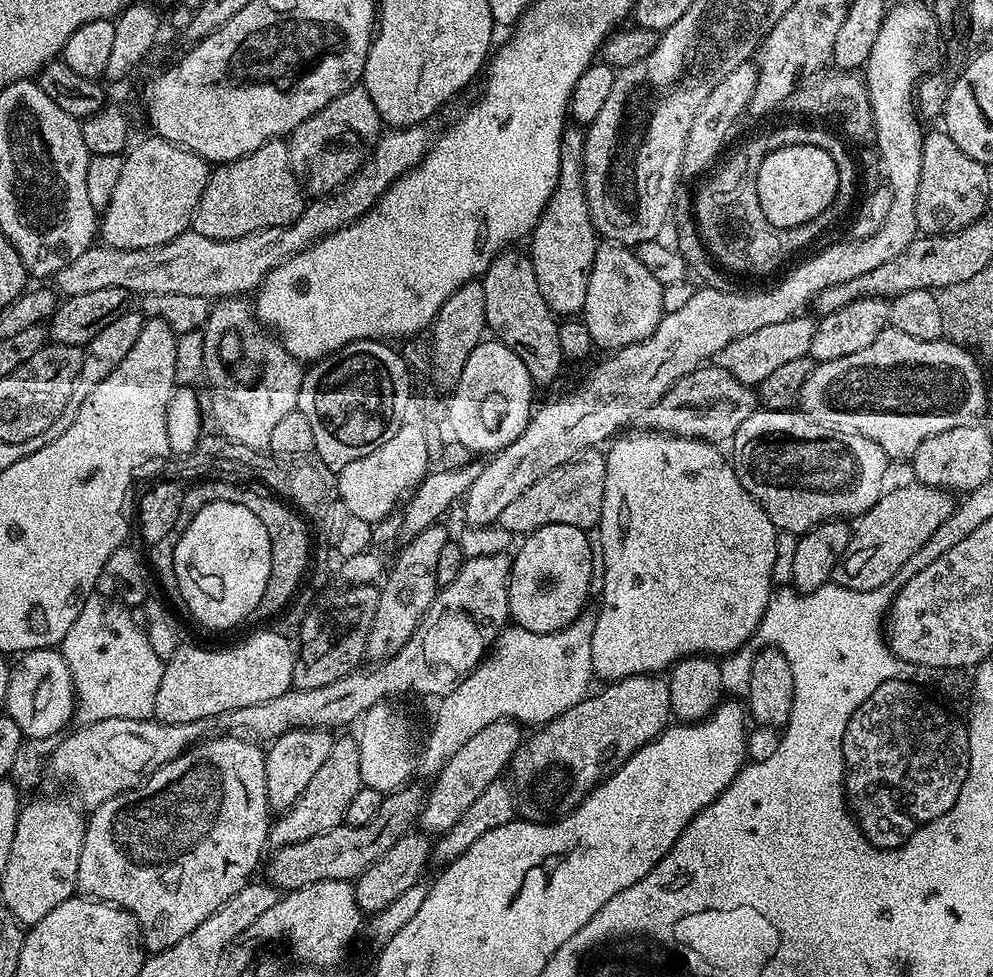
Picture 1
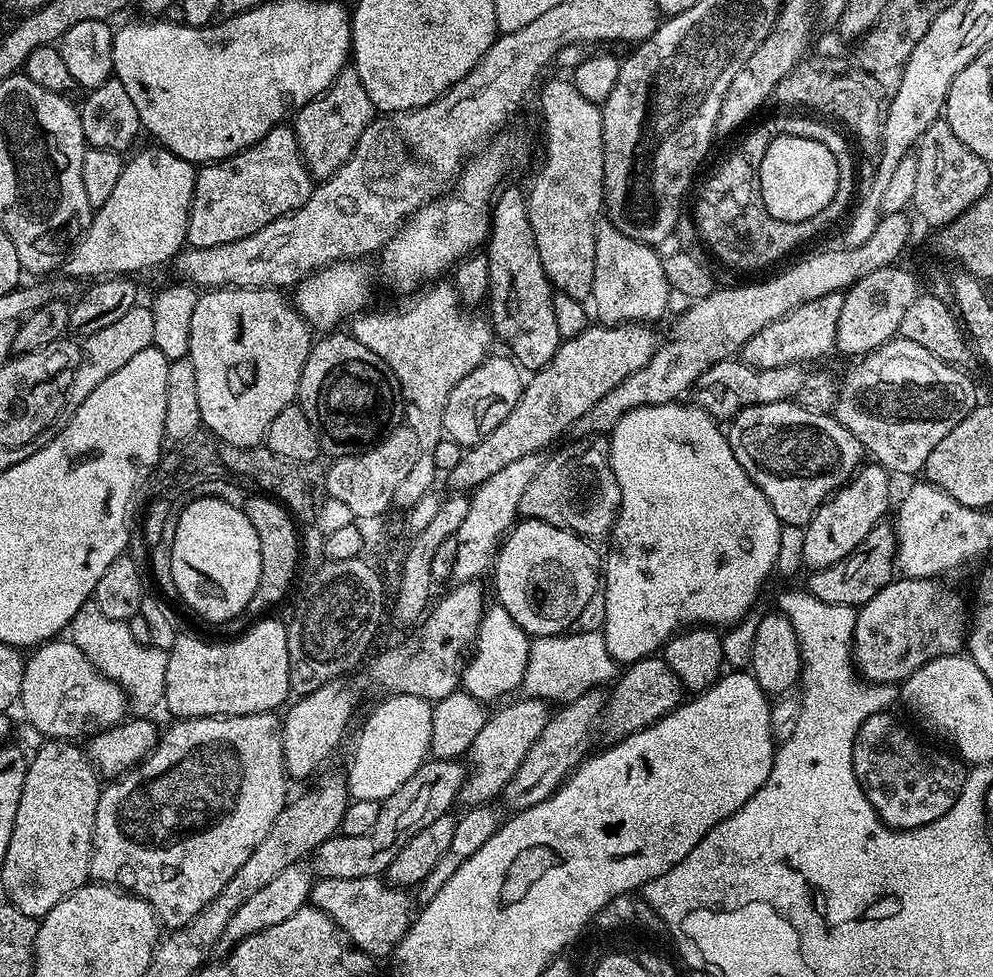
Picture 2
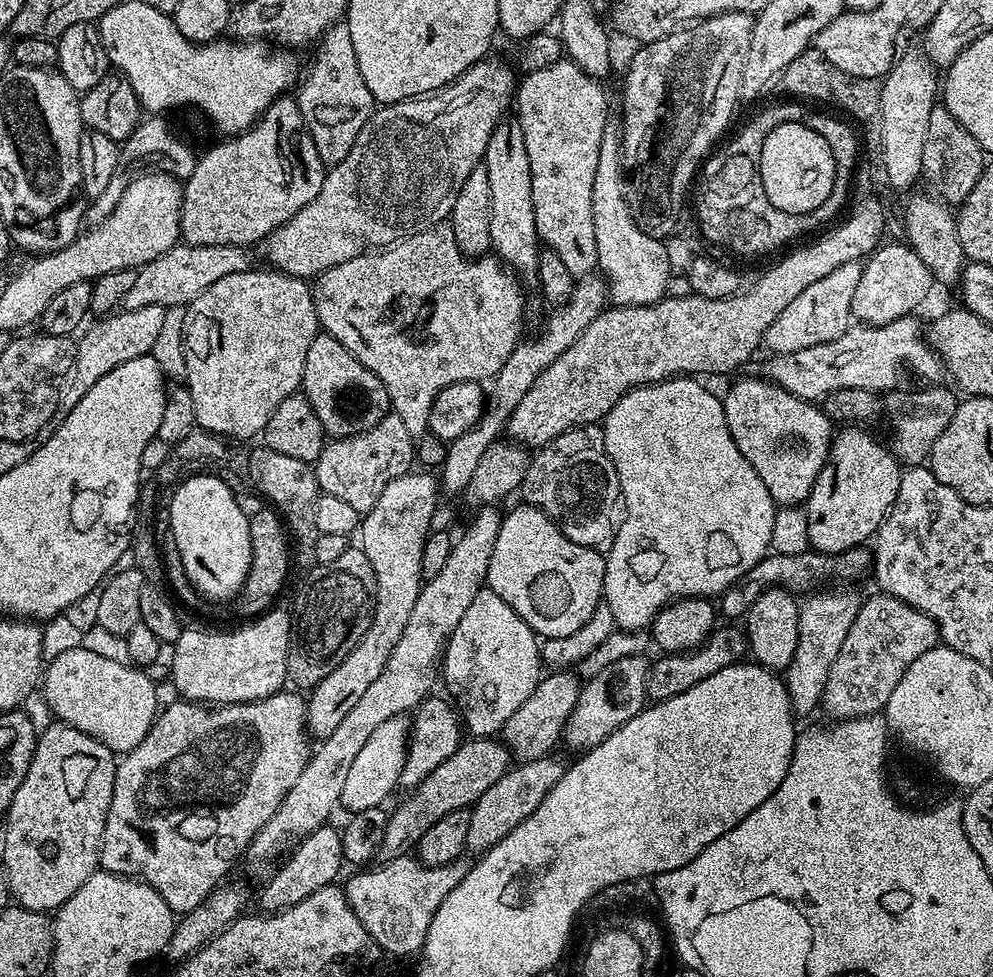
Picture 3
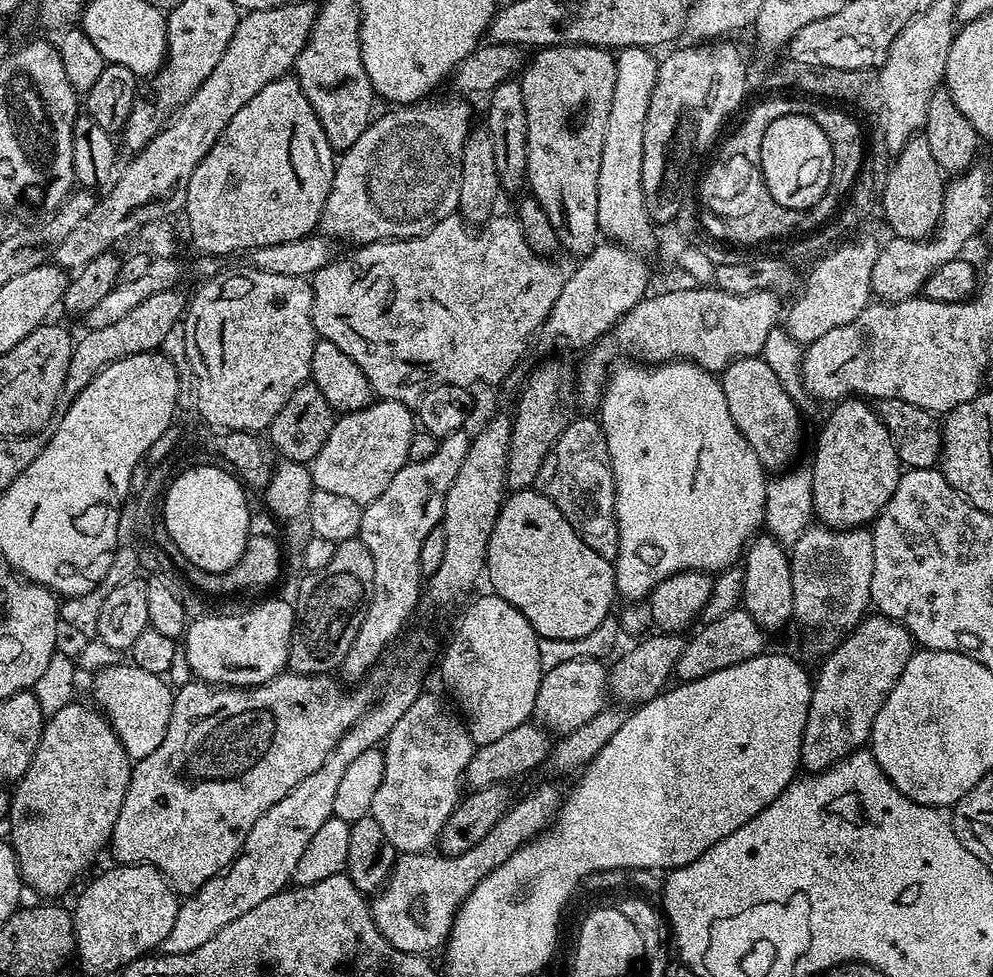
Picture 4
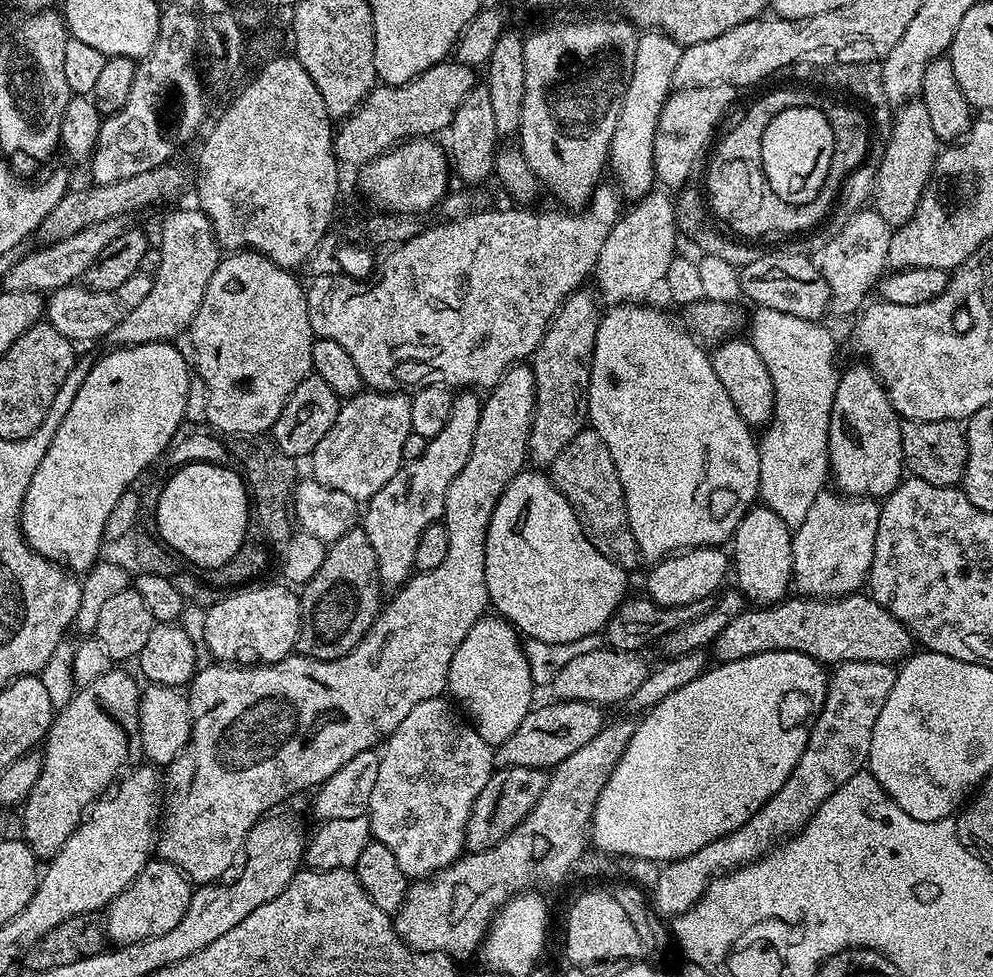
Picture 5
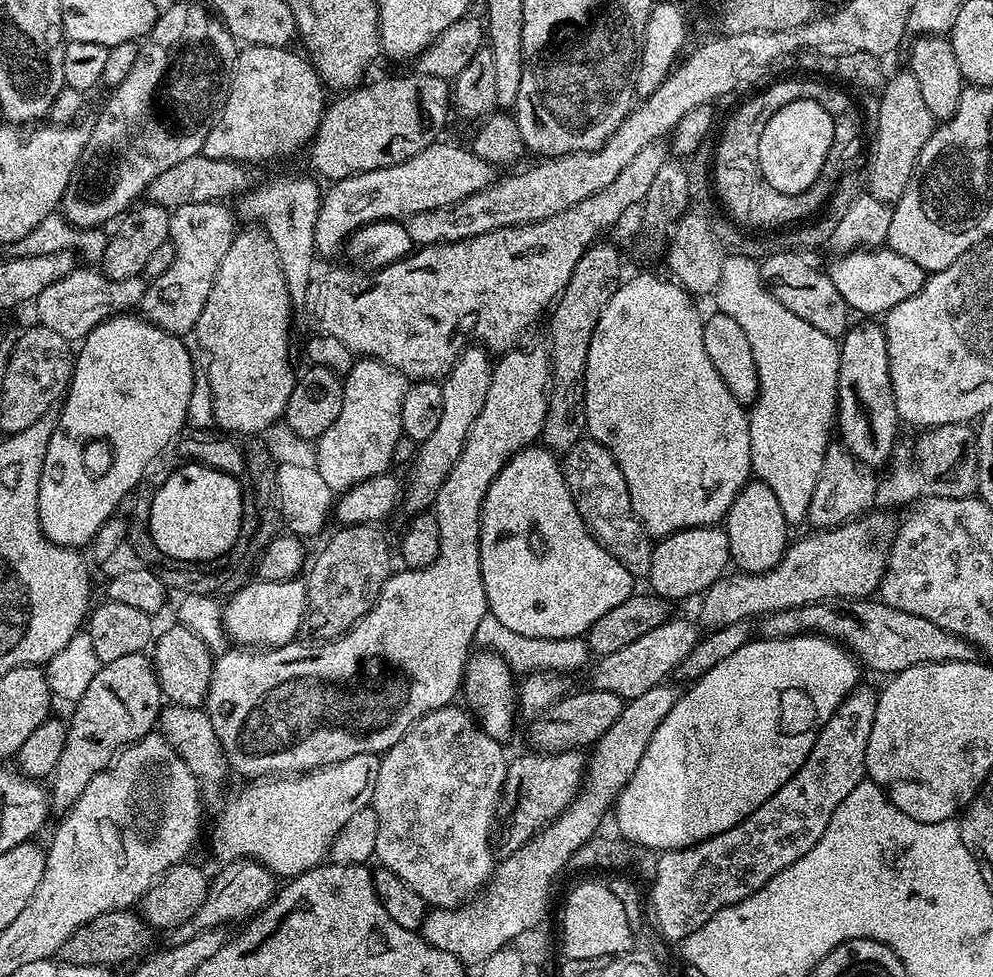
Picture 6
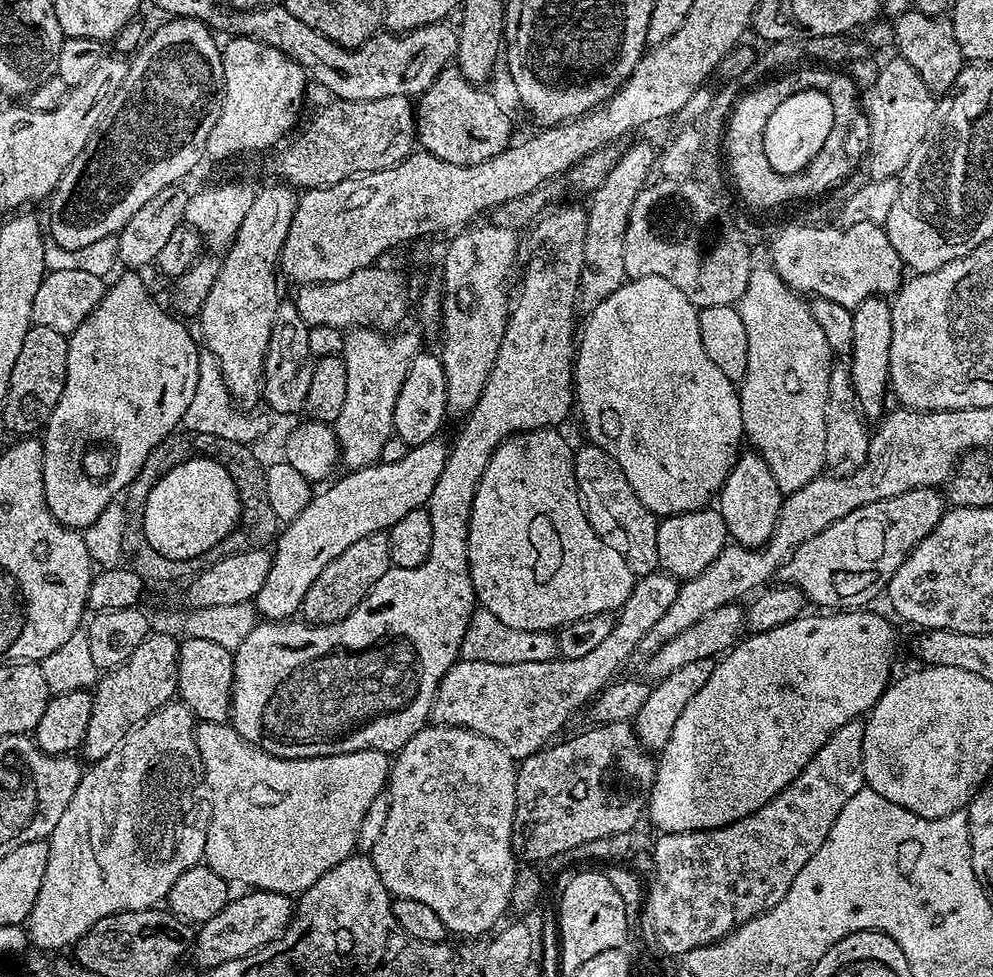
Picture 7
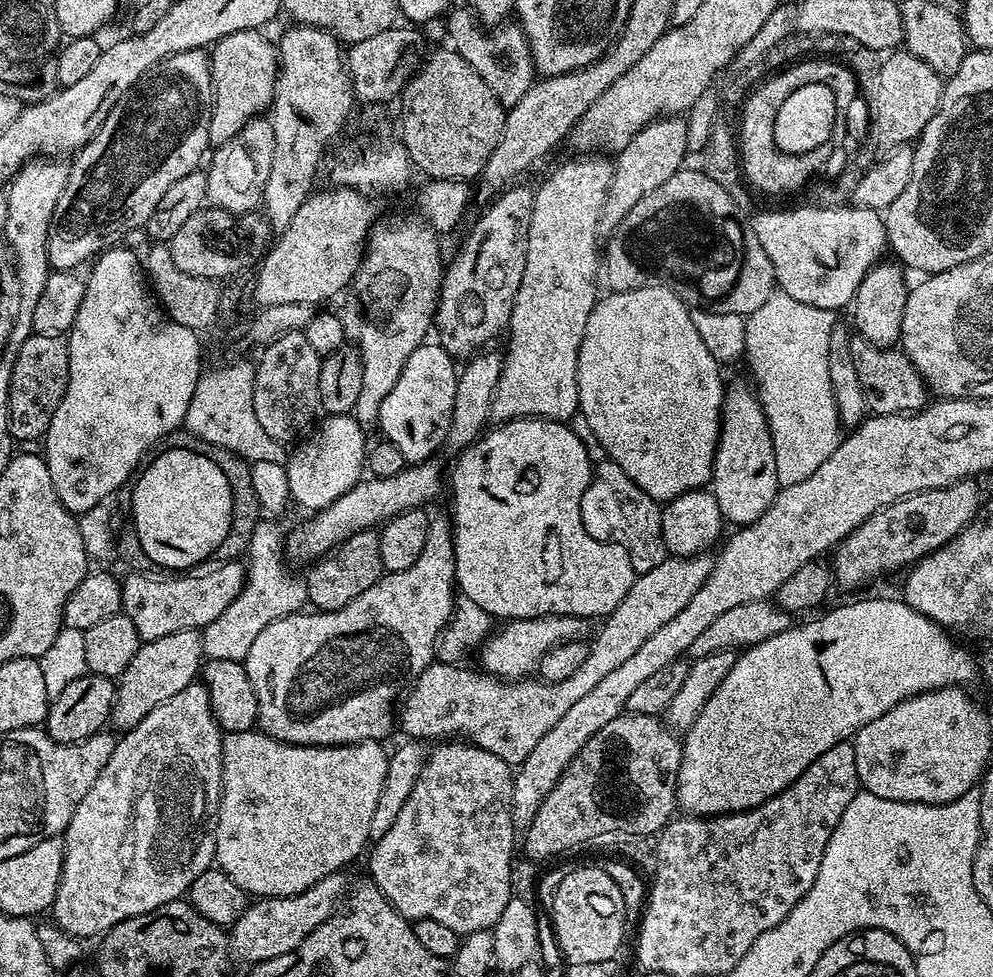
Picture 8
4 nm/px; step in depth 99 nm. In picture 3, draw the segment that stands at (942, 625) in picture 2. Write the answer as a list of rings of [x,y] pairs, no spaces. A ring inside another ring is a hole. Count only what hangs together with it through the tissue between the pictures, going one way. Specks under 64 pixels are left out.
[[[875,595],[861,603],[857,617],[847,631],[846,638],[842,641],[842,648],[838,651],[838,656],[834,659],[829,677],[826,679],[822,708],[828,711],[833,716],[831,719],[836,722],[883,713],[894,686],[898,686],[910,662],[914,662],[914,658],[922,658],[922,654],[937,647],[940,640],[940,631],[926,614],[893,596]]]

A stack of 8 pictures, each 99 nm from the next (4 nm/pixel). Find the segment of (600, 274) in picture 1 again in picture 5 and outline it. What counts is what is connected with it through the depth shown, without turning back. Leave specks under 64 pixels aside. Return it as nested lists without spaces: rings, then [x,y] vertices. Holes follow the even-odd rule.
[[[644,30],[637,35],[634,66],[626,94],[622,98],[622,110],[618,110],[618,126],[614,126],[614,138],[608,151],[610,176],[611,172],[613,176],[611,179],[625,201],[637,202],[643,199],[657,183],[654,170],[656,123],[673,91],[672,79],[674,70],[678,70],[681,51],[681,45],[673,42],[664,32]]]

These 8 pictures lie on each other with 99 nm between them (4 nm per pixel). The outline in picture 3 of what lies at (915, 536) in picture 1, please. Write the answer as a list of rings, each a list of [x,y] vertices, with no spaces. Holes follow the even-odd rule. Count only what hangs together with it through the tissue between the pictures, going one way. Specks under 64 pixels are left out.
[[[867,547],[852,548],[850,551],[835,554],[809,550],[802,554],[778,555],[769,553],[758,561],[751,570],[732,583],[718,600],[718,608],[721,615],[738,618],[745,617],[751,605],[758,600],[760,594],[767,588],[784,587],[796,594],[804,594],[813,591],[823,585],[830,578],[838,580],[850,580],[860,577],[863,572],[867,573],[872,566],[872,553]],[[802,592],[802,593],[800,593]]]

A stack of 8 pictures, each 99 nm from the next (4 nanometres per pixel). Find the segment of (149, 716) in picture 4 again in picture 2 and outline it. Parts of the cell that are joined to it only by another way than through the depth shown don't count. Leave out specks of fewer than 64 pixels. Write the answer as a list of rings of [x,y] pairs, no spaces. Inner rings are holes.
[[[53,638],[39,645],[27,657],[18,704],[19,707],[24,707],[25,721],[35,727],[40,735],[58,740],[80,738],[76,736],[82,735],[83,732],[86,734],[85,737],[91,738],[96,733],[104,732],[107,728],[121,723],[130,708],[124,689],[103,676],[86,658],[86,654],[82,654],[82,650],[78,650],[78,646],[68,638]]]

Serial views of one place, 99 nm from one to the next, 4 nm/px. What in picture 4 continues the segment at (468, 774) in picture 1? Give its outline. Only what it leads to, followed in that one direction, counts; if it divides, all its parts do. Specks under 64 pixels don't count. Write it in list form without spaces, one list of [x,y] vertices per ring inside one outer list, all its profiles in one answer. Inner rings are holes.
[[[599,659],[563,662],[560,666],[543,673],[532,716],[535,723],[549,733],[573,732],[578,730],[578,726],[590,722],[594,714],[598,714],[606,707],[604,696],[608,695],[608,668]]]

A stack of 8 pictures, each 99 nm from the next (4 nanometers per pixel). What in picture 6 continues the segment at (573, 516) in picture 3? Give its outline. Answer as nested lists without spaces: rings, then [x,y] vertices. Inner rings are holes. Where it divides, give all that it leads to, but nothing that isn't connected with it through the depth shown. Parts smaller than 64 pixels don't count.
[[[582,438],[563,455],[562,467],[567,488],[578,506],[579,516],[592,536],[629,570],[633,578],[647,577],[650,559],[653,558],[653,541],[633,514],[626,480],[613,455],[596,440]]]

